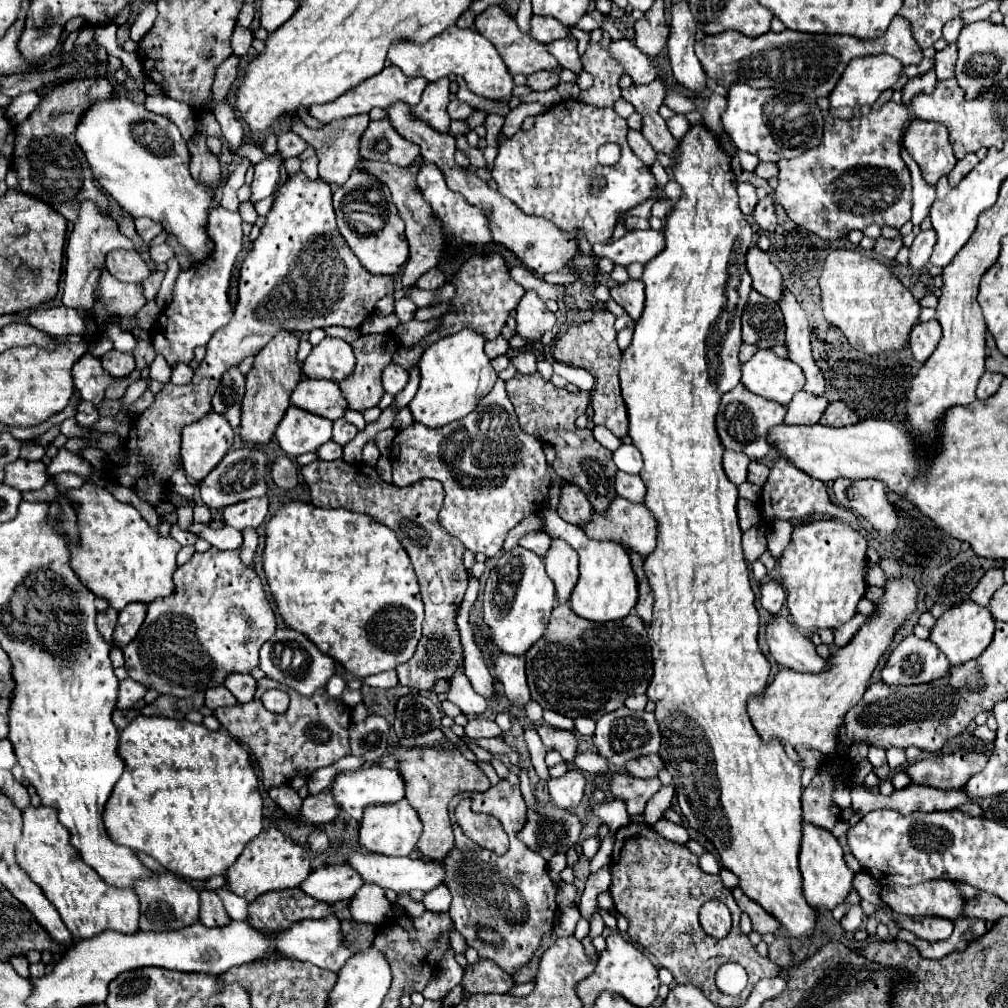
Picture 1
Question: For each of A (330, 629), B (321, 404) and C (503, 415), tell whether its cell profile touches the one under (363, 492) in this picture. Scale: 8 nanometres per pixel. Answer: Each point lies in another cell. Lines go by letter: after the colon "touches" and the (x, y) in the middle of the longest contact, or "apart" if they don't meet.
A: touches (405, 552)
B: apart
C: touches (439, 509)

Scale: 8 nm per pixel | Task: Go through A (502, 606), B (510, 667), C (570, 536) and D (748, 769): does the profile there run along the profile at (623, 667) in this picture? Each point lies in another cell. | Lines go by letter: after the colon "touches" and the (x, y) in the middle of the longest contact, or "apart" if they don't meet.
A: touches (544, 630)
B: touches (526, 678)
C: touches (592, 620)
D: touches (651, 658)

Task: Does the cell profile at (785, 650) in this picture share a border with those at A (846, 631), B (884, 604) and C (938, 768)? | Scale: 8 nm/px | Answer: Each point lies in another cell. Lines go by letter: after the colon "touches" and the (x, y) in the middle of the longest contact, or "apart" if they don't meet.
A: apart
B: touches (806, 672)
C: apart

